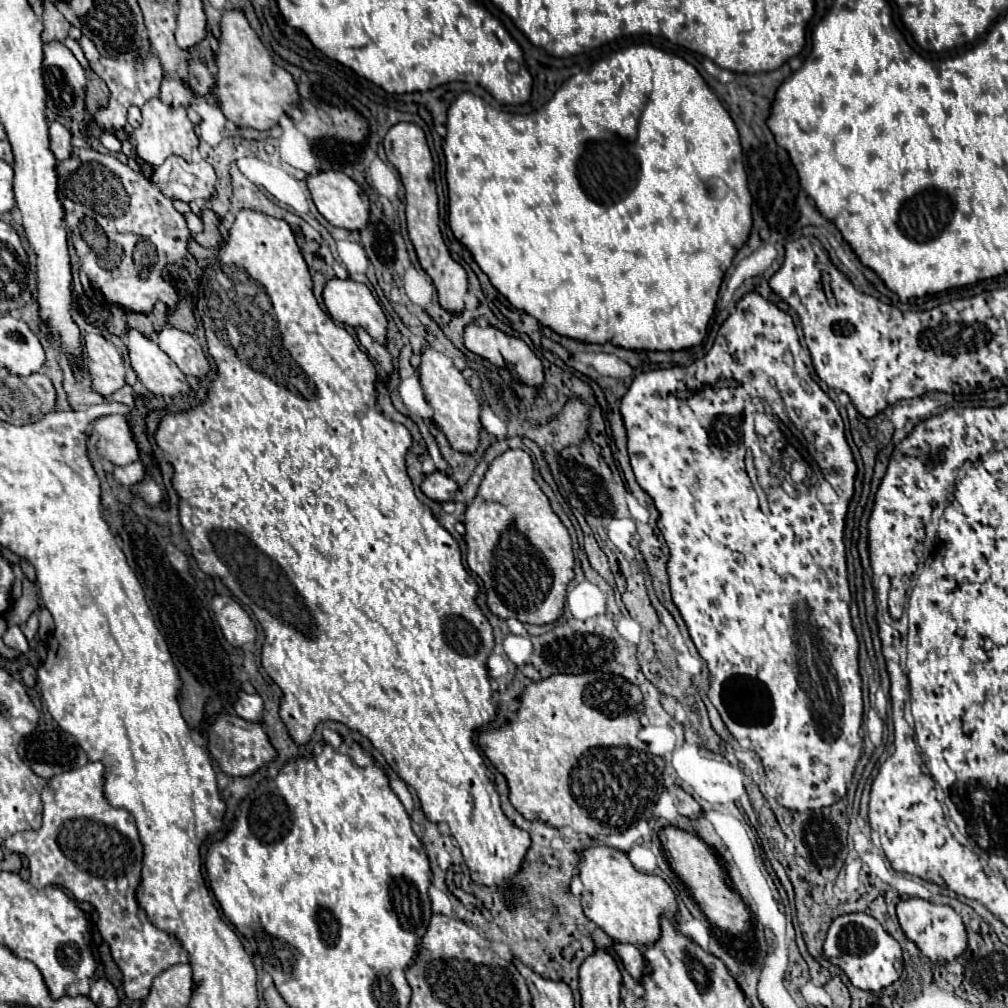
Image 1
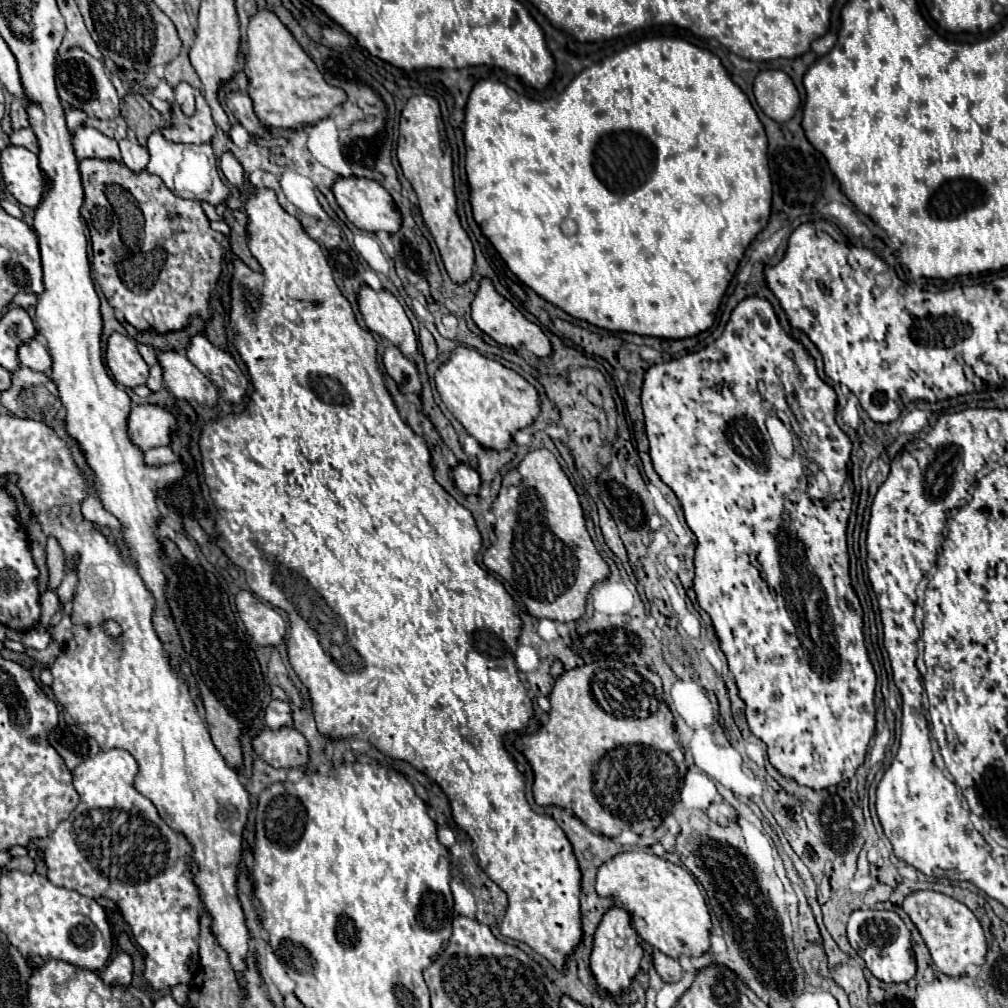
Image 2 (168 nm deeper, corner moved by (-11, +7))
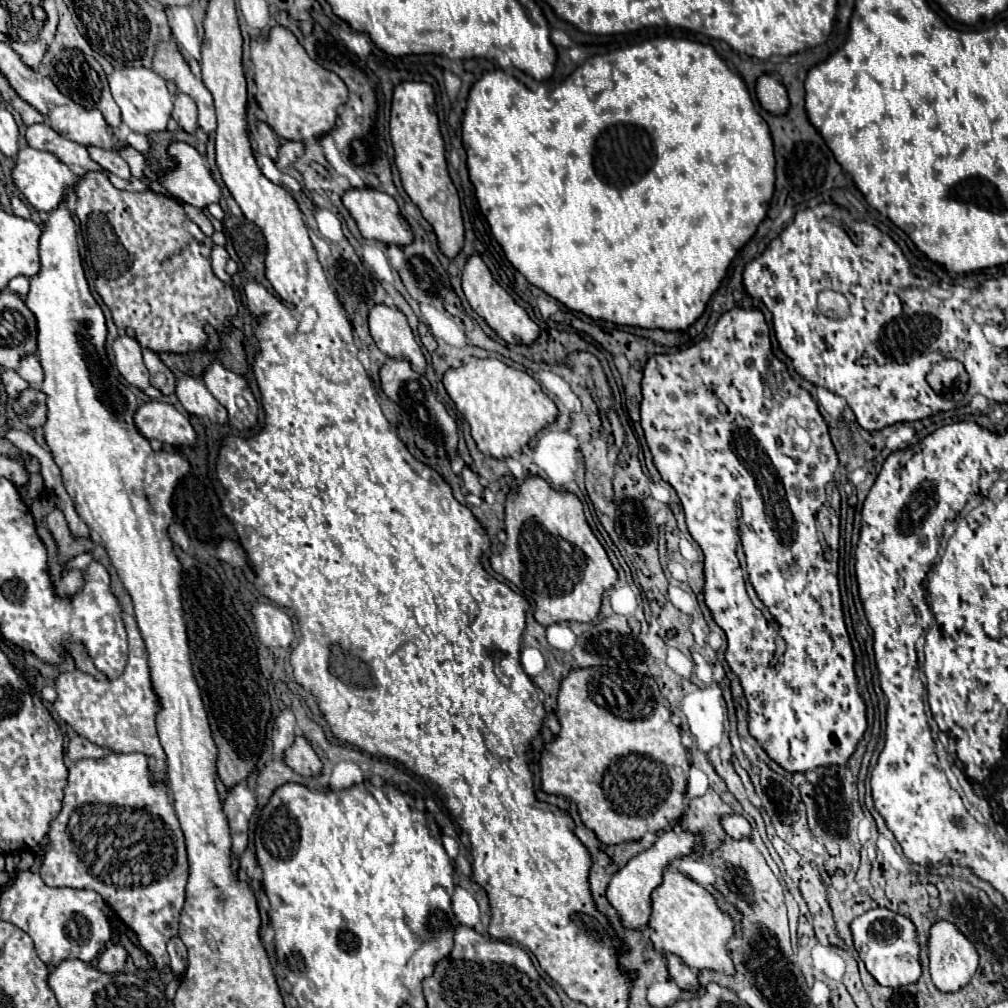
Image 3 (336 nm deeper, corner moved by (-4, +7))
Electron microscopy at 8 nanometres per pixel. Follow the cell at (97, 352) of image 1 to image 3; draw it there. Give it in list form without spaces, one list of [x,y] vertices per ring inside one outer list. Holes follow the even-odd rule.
[[[119,336],[111,344],[113,356],[115,356],[115,366],[119,374],[135,388],[147,388],[149,386],[149,372],[143,364],[141,358],[141,346],[137,340],[129,336]]]

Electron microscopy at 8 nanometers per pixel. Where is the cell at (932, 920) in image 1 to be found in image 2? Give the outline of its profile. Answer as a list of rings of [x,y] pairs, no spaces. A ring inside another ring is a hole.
[[[920,890],[910,894],[904,900],[904,910],[912,918],[912,922],[918,926],[922,938],[926,940],[926,946],[932,954],[932,962],[936,968],[946,976],[962,976],[970,964],[982,966],[986,960],[986,938],[982,932],[982,926],[978,918],[964,906],[962,902],[932,892],[932,890]]]

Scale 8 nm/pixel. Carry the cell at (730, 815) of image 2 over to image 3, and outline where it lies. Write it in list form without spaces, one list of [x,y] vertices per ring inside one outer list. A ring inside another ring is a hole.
[[[725,814],[719,820],[721,820],[721,826],[727,832],[727,836],[731,836],[735,840],[741,840],[751,834],[751,826],[741,814]]]

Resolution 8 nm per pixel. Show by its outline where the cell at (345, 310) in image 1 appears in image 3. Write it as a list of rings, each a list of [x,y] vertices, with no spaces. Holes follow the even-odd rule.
[[[375,304],[369,310],[369,330],[383,354],[389,358],[407,360],[409,364],[413,362],[413,370],[421,374],[425,372],[425,356],[421,346],[415,342],[407,318],[401,310],[385,304]]]

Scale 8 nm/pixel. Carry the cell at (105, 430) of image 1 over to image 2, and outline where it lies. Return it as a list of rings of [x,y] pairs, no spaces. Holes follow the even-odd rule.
[[[154,404],[132,406],[128,418],[128,434],[136,446],[150,450],[156,446],[168,446],[178,432],[178,422],[172,412]]]

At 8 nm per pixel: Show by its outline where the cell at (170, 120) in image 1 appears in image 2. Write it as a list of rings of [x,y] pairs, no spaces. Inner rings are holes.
[[[196,92],[196,114],[184,116],[182,110],[174,110],[172,128],[164,128],[162,134],[172,142],[190,142],[190,144],[204,144],[210,142],[216,134],[216,124],[212,120],[212,108],[208,106],[206,98]]]

